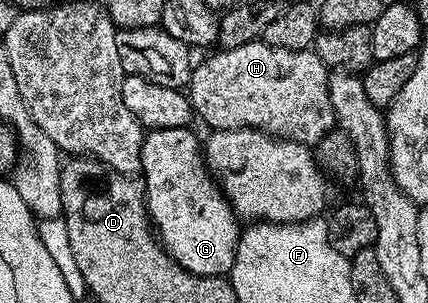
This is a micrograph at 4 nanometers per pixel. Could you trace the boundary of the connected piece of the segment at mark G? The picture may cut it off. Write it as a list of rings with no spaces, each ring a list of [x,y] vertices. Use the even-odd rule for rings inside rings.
[[[189,127],[185,128],[155,128],[147,131],[142,137],[142,167],[140,169],[140,180],[144,185],[144,199],[146,201],[146,213],[150,216],[151,225],[162,245],[166,249],[168,255],[174,260],[174,263],[180,265],[186,272],[191,272],[196,276],[220,276],[225,277],[232,270],[234,265],[234,252],[238,248],[238,238],[240,235],[240,221],[234,214],[233,208],[227,203],[225,196],[222,191],[215,184],[212,179],[205,163],[204,163],[204,152],[200,147],[200,140],[190,133]]]

